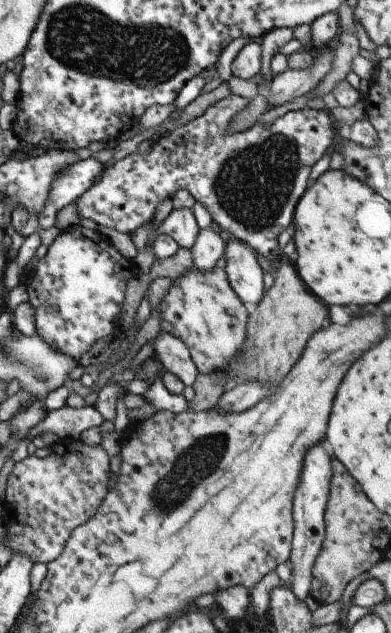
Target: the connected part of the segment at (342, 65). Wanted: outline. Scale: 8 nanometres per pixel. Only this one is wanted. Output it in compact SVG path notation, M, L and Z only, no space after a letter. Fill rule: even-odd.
M338 32L338 43L333 50L332 64L330 70L326 72L326 76L306 94L304 98L308 99L310 96L324 96L331 92L332 88L342 82L346 78L346 74L350 72L352 60L358 56L358 42L356 36L352 32Z

